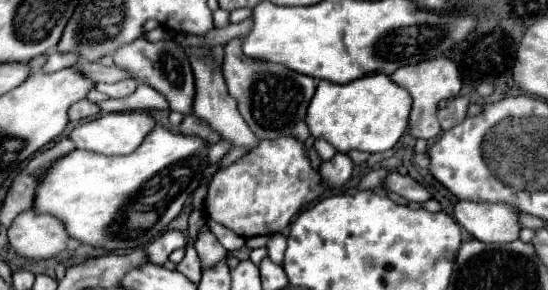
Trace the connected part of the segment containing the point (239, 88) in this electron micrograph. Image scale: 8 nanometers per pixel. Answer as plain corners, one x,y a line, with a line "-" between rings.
232,38
224,46
222,74
230,96
238,102
238,110
250,130
260,140
274,140
278,136
290,136
296,122
304,120
306,108
314,96
316,80
300,72
288,70
284,64
264,62
242,54
242,38

